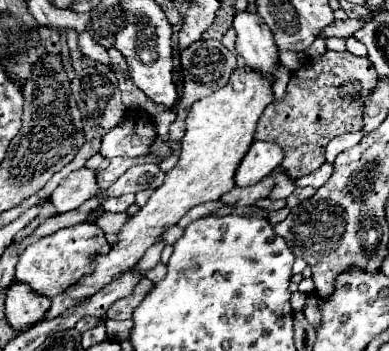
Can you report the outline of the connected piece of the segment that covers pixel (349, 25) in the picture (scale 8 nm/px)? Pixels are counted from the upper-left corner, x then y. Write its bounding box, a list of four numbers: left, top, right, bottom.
[319,18,369,38]

